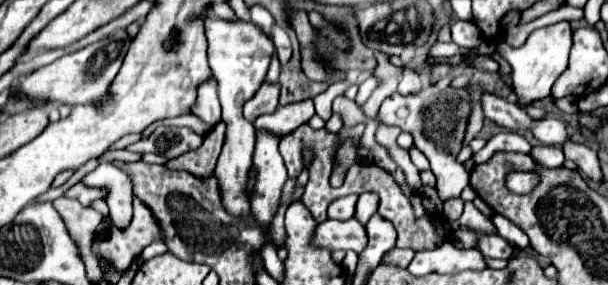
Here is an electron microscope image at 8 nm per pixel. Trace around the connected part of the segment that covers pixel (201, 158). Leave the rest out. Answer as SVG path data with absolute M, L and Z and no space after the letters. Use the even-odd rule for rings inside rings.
M218 123L214 129L210 129L204 135L204 143L196 151L188 151L172 161L166 163L166 167L188 167L188 171L198 179L212 177L216 169L216 161L220 157L222 145L226 139L226 123Z

